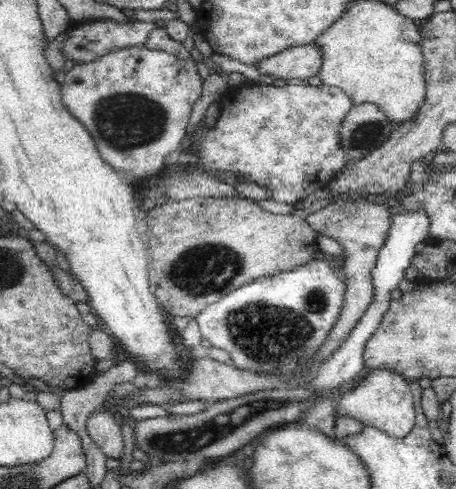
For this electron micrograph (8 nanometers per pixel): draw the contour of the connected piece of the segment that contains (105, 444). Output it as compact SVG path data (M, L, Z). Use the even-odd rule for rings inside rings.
M97 409L90 412L86 418L85 425L88 436L102 449L102 452L110 458L119 459L122 457L122 431L114 417L104 409Z

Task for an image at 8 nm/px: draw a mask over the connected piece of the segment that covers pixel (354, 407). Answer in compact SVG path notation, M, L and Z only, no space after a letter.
M372 368L355 386L342 394L337 412L338 416L350 414L363 425L374 426L396 438L404 438L414 426L416 413L412 402L409 381L400 373L389 368Z

